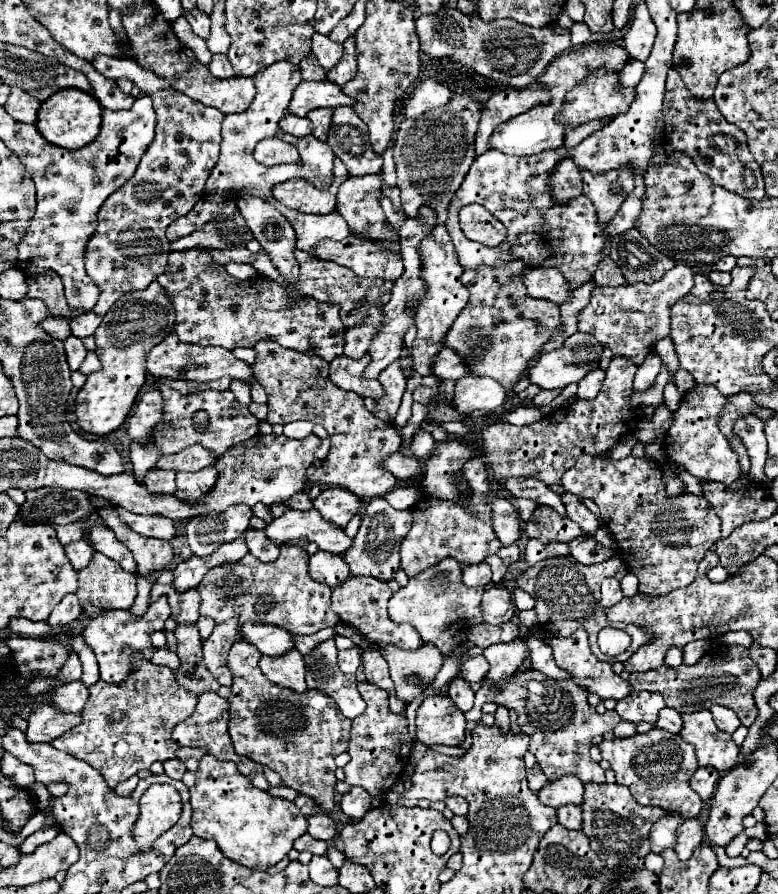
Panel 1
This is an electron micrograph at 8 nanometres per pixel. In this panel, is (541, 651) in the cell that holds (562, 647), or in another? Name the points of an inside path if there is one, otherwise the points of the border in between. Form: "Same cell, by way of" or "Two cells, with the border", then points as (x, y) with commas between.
Two cells, with the border (548, 640), (548, 643), (552, 646), (557, 666), (562, 668), (568, 675), (571, 675), (571, 680)

